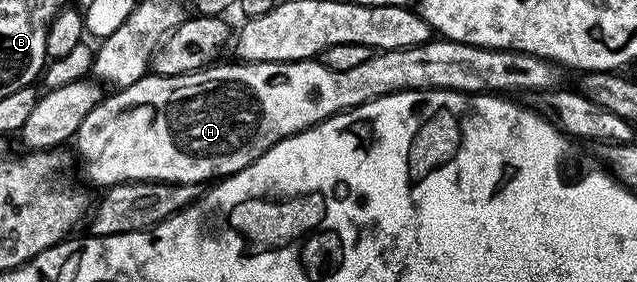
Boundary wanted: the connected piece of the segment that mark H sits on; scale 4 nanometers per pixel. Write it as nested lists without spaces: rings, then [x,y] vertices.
[[[432,39],[408,49],[379,51],[349,71],[330,70],[319,59],[223,64],[212,63],[196,73],[172,77],[146,75],[127,88],[108,92],[85,116],[73,138],[84,175],[102,187],[119,185],[122,181],[164,181],[174,185],[202,186],[203,181],[211,183],[249,167],[281,139],[312,129],[333,115],[390,93],[406,89],[455,89],[458,93],[515,95],[511,93],[521,91],[530,95],[558,89],[564,84],[564,70],[544,57],[516,49],[486,49],[446,39]]]

